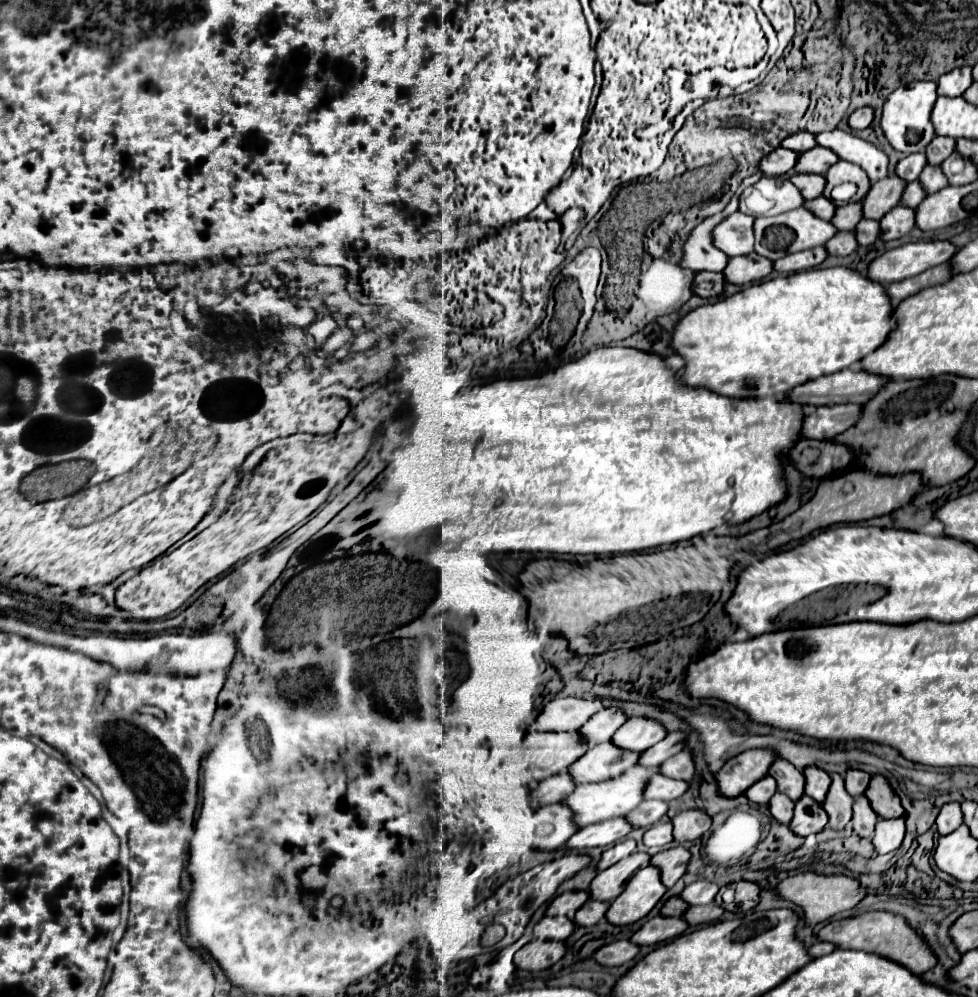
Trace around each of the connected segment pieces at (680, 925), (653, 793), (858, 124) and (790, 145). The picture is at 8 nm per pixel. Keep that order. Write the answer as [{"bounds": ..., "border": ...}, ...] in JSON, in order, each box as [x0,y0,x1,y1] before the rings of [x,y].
[{"bounds":[630,916,690,946],"border":[[[658,916],[658,918],[652,918],[650,922],[646,922],[642,926],[642,930],[638,930],[630,940],[640,946],[652,946],[652,944],[674,940],[676,936],[682,936],[688,928],[690,928],[690,924],[684,918]]]},{"bounds":[648,776,692,800],"border":[[[654,776],[648,782],[648,798],[656,798],[656,800],[676,800],[680,796],[684,796],[688,790],[692,788],[692,784],[688,780],[676,780],[676,778],[668,778],[668,776]]]},{"bounds":[848,106,874,130],"border":[[[864,106],[864,108],[858,108],[856,112],[850,114],[848,124],[854,130],[864,130],[864,128],[868,128],[872,124],[872,120],[874,120],[874,110],[870,106]]]},{"bounds":[782,130,816,152],"border":[[[802,130],[802,132],[798,132],[798,134],[788,136],[788,138],[782,142],[782,146],[788,148],[788,150],[794,150],[794,152],[806,152],[806,150],[810,150],[810,148],[816,146],[816,136],[810,134],[810,132],[806,132],[806,130]]]}]

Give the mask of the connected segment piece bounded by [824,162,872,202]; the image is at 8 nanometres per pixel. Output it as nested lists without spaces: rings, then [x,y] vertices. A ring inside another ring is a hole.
[[[838,162],[834,164],[828,174],[826,174],[826,190],[824,190],[824,196],[830,198],[830,190],[840,184],[840,182],[854,182],[858,184],[858,194],[854,196],[854,202],[862,202],[864,196],[868,194],[868,188],[872,186],[870,180],[868,180],[868,174],[858,166],[858,164],[852,164],[852,162]]]

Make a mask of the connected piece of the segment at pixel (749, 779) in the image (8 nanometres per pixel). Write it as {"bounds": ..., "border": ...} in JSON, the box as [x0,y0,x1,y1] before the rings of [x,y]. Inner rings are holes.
{"bounds":[716,750,778,796],"border":[[[746,750],[724,764],[720,772],[716,772],[716,780],[720,792],[726,796],[738,796],[748,790],[748,786],[756,784],[760,778],[768,774],[768,768],[776,762],[778,754],[774,750]]]}

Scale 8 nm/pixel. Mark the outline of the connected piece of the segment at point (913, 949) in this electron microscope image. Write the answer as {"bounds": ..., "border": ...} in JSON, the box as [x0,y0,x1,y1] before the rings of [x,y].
{"bounds":[820,910,938,974],"border":[[[874,910],[874,912],[864,912],[860,916],[854,916],[854,918],[834,920],[820,930],[820,940],[834,942],[838,944],[838,948],[868,950],[868,952],[882,954],[894,962],[900,962],[914,974],[924,974],[930,968],[934,968],[938,962],[932,948],[914,932],[914,928],[906,922],[906,918],[894,912],[886,912],[886,910]]]}

